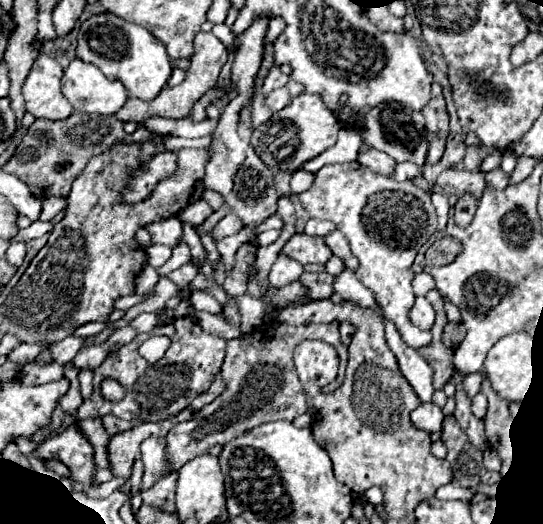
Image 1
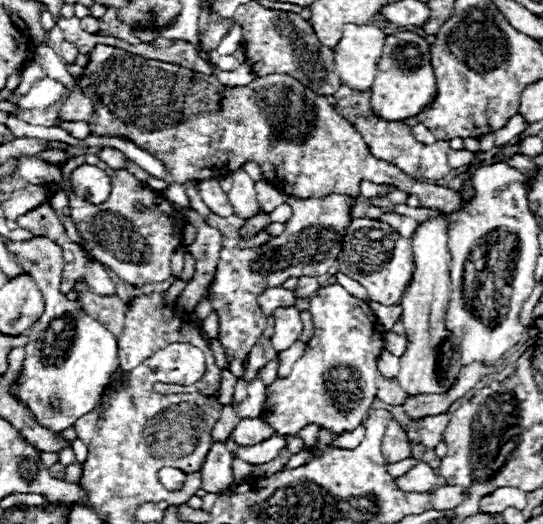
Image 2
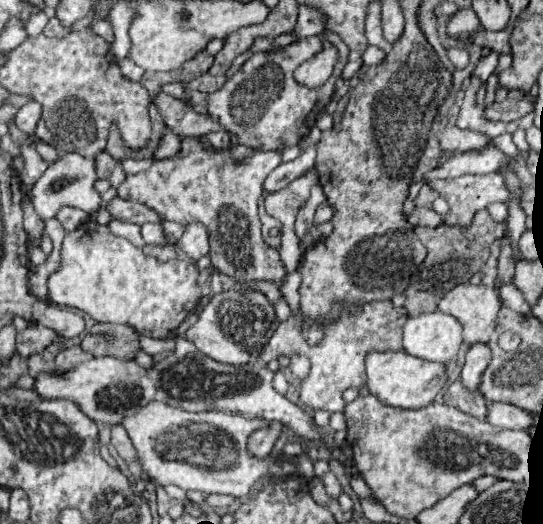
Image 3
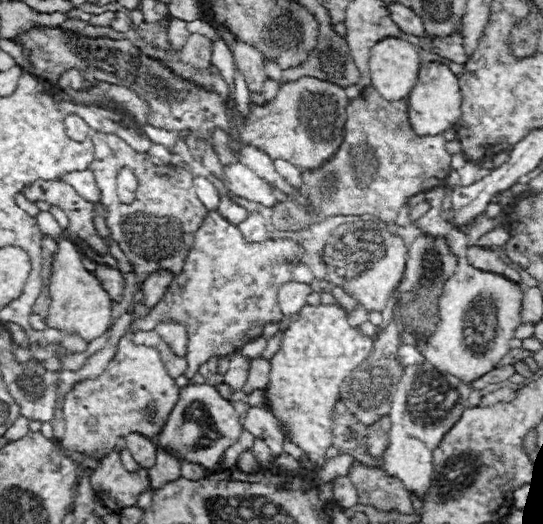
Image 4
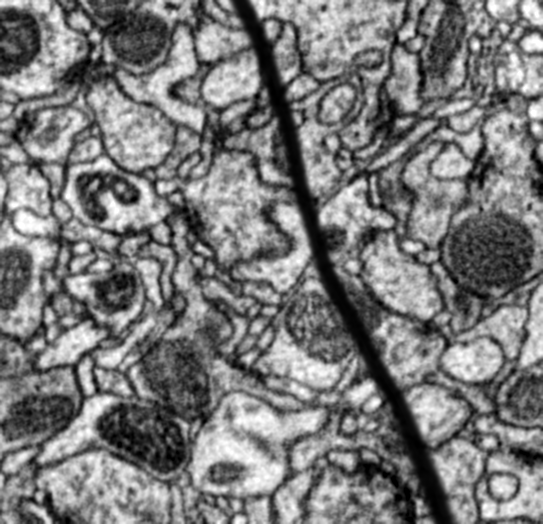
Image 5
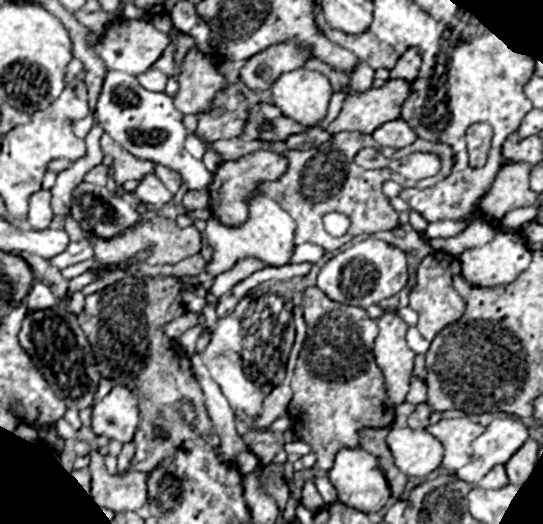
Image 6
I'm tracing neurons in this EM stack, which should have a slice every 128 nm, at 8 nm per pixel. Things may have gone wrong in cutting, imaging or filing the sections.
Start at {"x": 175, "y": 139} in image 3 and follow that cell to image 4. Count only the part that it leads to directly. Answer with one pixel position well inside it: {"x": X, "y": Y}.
{"x": 174, "y": 334}

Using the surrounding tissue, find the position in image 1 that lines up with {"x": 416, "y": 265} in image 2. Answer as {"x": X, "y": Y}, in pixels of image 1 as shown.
{"x": 304, "y": 108}

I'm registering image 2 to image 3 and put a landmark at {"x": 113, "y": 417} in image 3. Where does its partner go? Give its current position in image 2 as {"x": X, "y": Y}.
{"x": 467, "y": 366}

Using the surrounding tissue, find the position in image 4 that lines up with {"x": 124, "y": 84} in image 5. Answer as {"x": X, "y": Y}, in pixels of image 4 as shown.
{"x": 80, "y": 401}

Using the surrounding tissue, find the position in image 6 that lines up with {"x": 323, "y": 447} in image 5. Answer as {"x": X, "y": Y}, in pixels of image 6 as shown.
{"x": 204, "y": 450}

